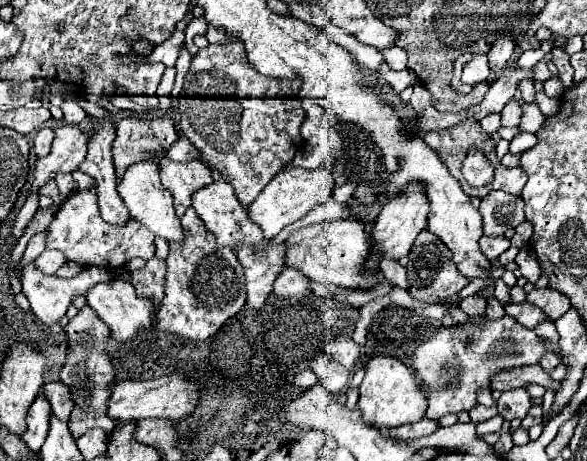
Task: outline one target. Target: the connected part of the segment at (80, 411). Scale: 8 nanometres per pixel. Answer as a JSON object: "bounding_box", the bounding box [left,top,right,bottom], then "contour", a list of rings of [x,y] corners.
{"bounding_box":[59,305,115,439],"contour":[[[85,305],[69,321],[69,325],[65,327],[65,335],[69,337],[69,355],[67,355],[67,361],[65,361],[59,377],[65,385],[69,385],[71,393],[75,397],[75,403],[77,403],[69,429],[75,439],[93,427],[101,427],[109,433],[115,427],[115,423],[109,417],[105,417],[105,403],[109,399],[109,385],[113,381],[113,365],[111,365],[111,357],[109,357],[109,351],[105,345],[109,339],[109,329],[95,315],[95,311]]]}

